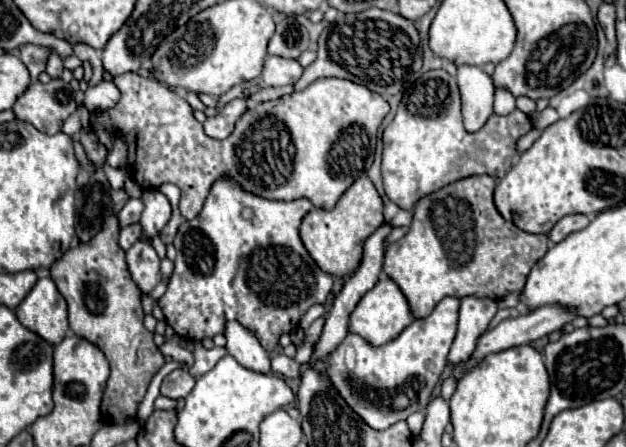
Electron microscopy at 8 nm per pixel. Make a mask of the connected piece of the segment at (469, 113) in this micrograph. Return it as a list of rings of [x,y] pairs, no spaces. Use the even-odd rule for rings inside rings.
[[[478,66],[458,68],[458,86],[462,94],[462,118],[466,132],[478,132],[494,114],[494,86]]]

